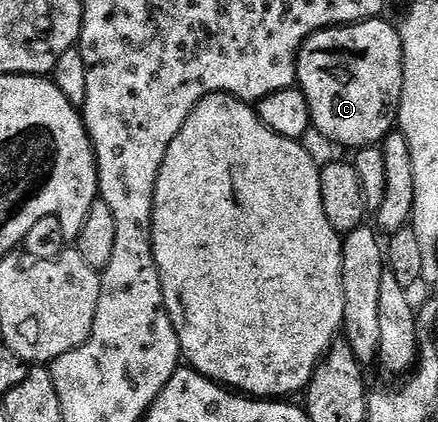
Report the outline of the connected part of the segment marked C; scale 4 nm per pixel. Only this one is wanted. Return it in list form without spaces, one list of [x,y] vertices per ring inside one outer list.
[[[386,18],[321,28],[298,50],[297,87],[308,98],[310,123],[343,149],[381,145],[395,127],[402,97],[402,33]]]

